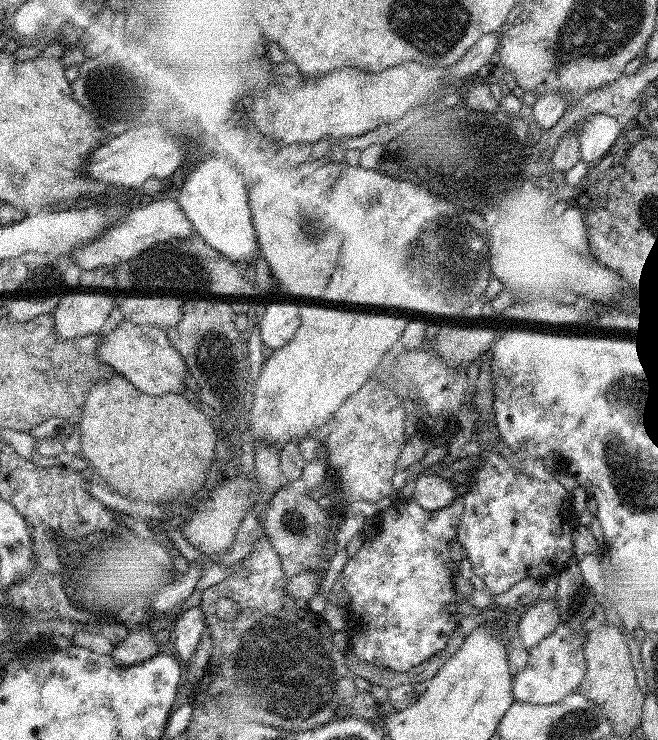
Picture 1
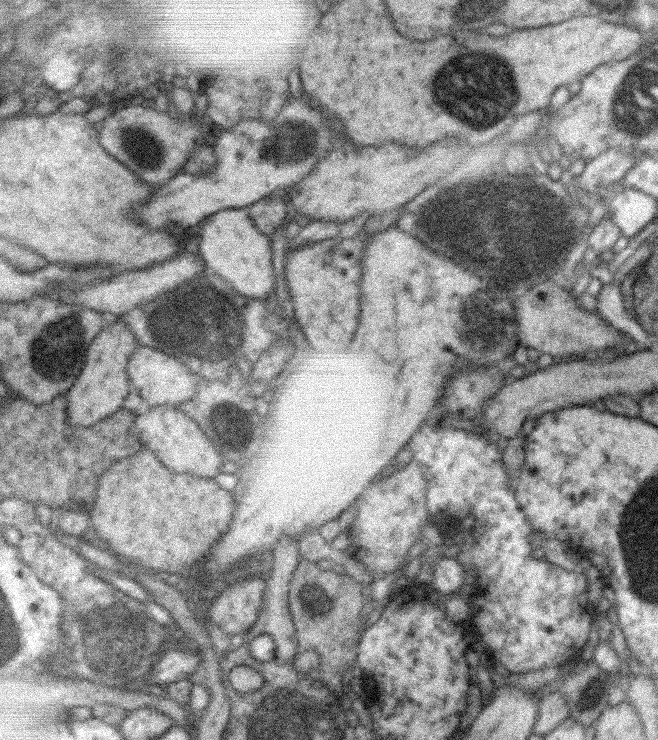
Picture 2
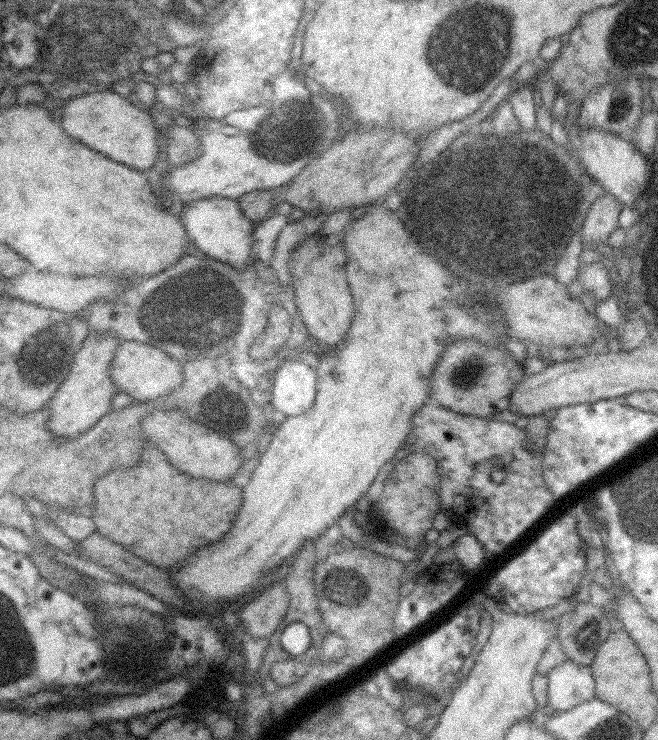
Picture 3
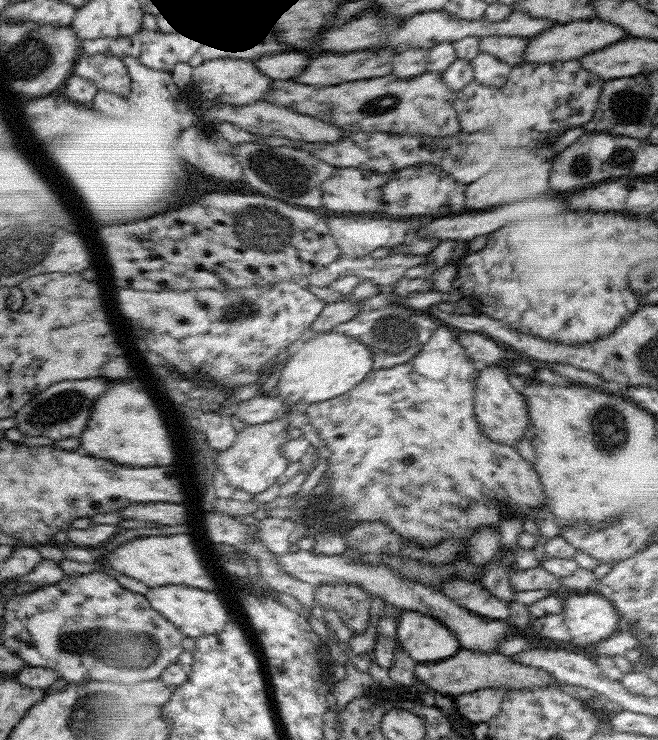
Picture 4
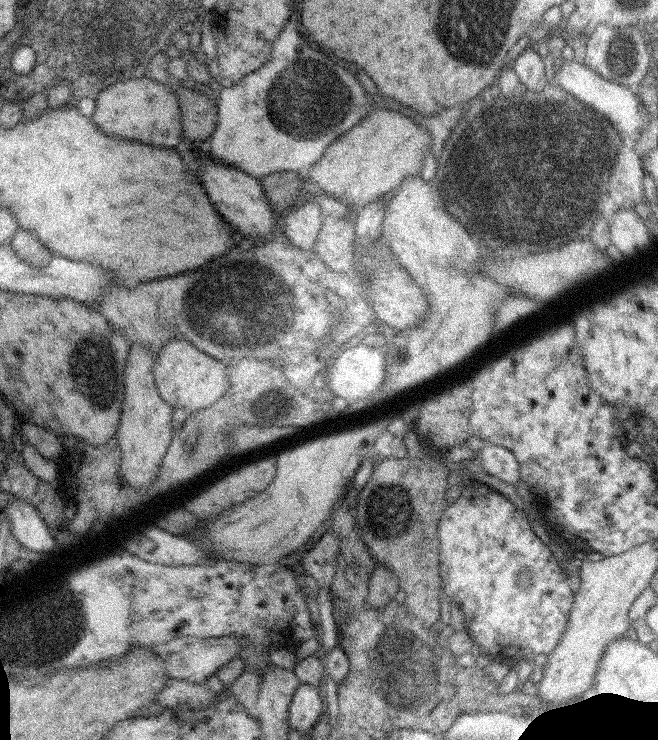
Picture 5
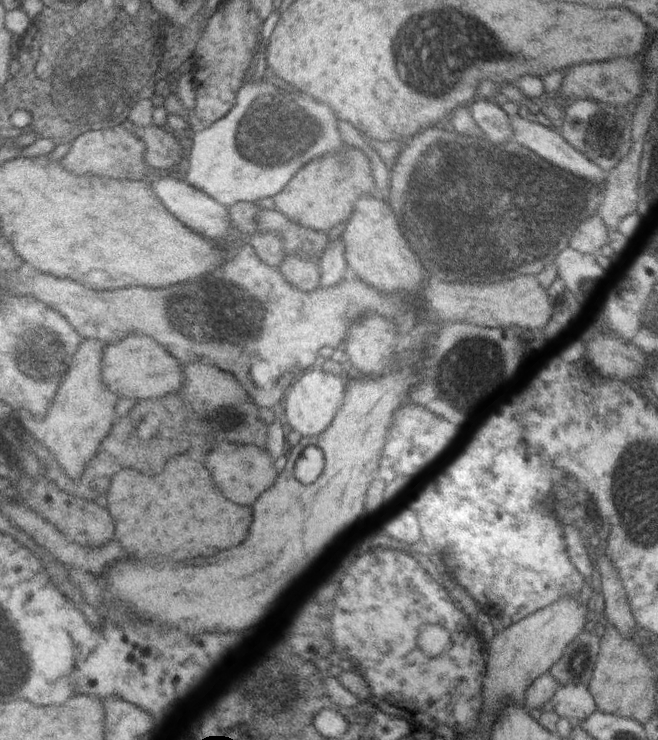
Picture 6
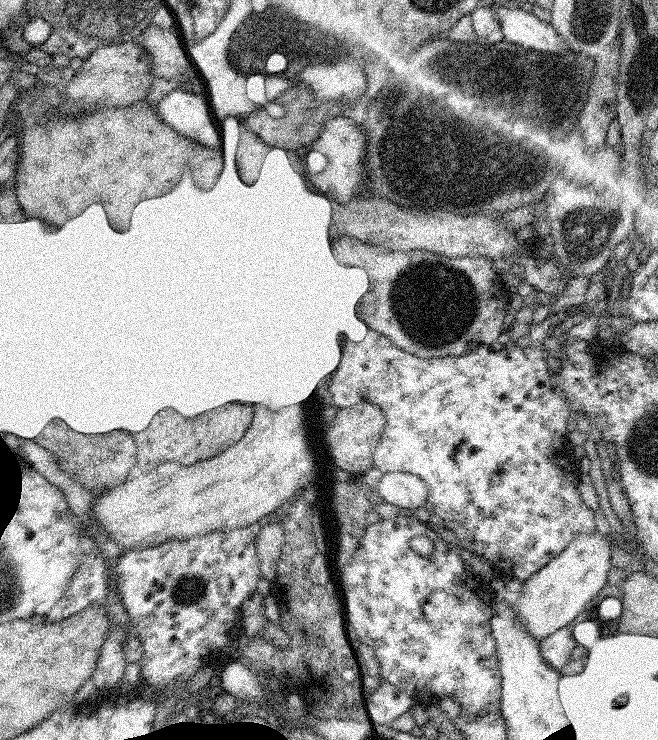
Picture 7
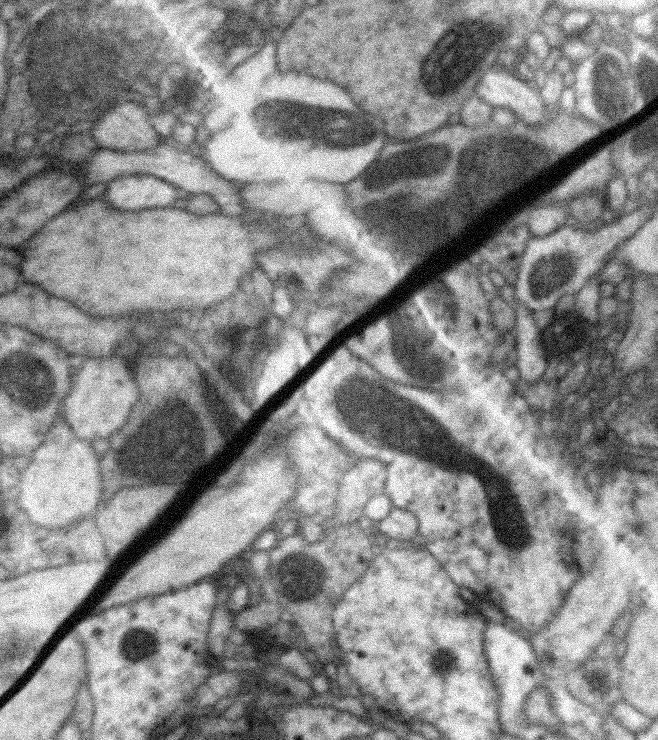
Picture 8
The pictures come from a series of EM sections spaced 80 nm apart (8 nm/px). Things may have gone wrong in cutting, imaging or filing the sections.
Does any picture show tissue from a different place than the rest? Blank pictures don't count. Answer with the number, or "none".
4

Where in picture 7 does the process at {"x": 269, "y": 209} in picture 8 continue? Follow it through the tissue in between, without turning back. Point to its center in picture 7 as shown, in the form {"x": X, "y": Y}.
{"x": 293, "y": 124}

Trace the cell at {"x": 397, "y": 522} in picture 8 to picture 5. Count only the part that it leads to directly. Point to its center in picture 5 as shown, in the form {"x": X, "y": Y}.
{"x": 501, "y": 463}

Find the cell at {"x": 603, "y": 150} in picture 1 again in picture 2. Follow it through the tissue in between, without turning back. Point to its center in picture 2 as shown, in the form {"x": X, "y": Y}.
{"x": 632, "y": 209}

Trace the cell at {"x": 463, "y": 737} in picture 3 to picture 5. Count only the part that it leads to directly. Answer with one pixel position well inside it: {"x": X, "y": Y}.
{"x": 601, "y": 618}

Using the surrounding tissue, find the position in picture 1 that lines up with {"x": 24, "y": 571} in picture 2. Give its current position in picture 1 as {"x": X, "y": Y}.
{"x": 4, "y": 499}

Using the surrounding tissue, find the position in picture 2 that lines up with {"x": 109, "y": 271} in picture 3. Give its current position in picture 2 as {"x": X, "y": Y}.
{"x": 117, "y": 274}

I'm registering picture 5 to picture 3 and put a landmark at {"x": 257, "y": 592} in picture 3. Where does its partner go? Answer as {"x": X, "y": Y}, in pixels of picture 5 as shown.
{"x": 312, "y": 532}

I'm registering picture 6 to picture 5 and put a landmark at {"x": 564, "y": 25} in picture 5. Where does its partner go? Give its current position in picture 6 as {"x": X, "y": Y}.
{"x": 543, "y": 98}

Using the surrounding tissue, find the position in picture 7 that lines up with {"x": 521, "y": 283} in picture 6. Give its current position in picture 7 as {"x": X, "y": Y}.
{"x": 502, "y": 216}

